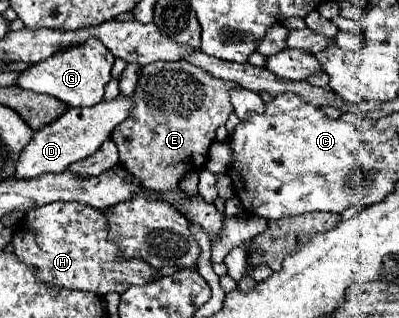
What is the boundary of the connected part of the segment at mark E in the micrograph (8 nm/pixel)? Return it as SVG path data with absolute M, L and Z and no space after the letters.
M156 61L152 67L142 67L138 85L134 89L134 101L136 107L130 111L128 119L124 119L118 127L112 131L112 141L116 143L120 151L120 165L130 171L132 175L142 179L142 185L146 189L152 189L156 193L176 191L178 181L190 173L198 171L206 159L208 159L208 147L216 139L216 127L224 125L228 115L234 111L230 103L230 89L238 87L236 83L222 81L212 77L210 73L198 69L192 63L186 61Z

